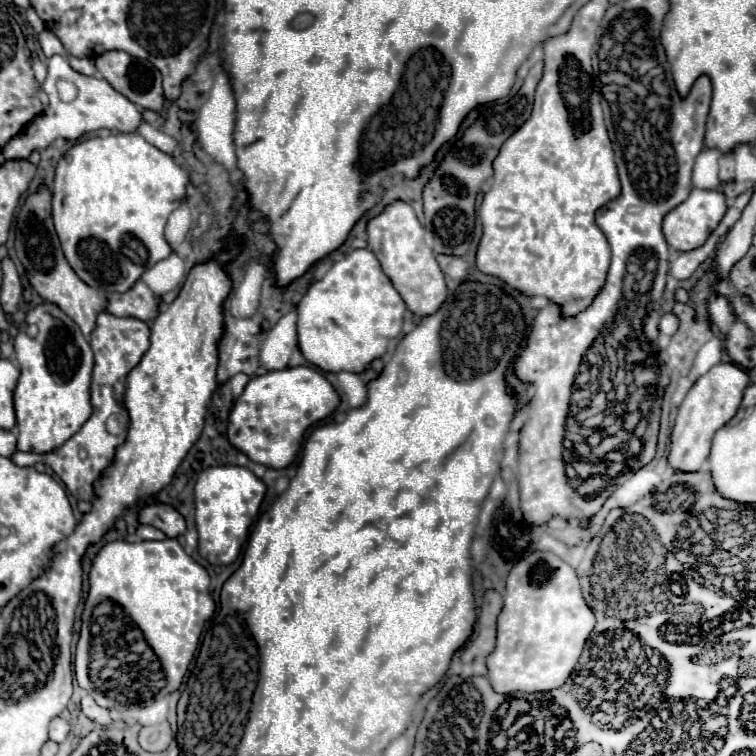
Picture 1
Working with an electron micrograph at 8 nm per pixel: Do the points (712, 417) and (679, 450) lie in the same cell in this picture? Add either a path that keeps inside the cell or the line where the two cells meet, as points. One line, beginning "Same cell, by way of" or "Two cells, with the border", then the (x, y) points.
Same cell, by way of (703, 429)

